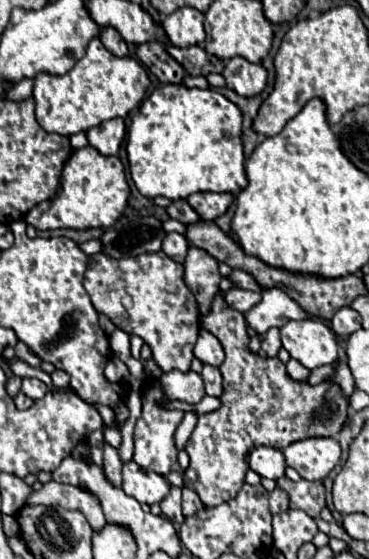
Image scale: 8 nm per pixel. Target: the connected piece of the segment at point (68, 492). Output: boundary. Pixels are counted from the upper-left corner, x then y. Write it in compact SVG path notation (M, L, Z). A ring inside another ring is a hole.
M48 482L44 484L40 490L34 490L28 500L28 506L66 506L66 508L76 508L80 512L86 514L90 526L100 532L106 526L100 502L84 488L78 486L66 486L66 484L58 484L58 482Z

